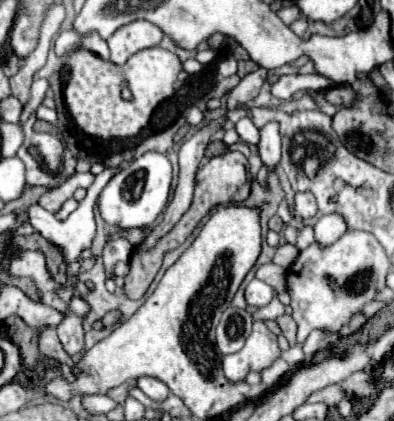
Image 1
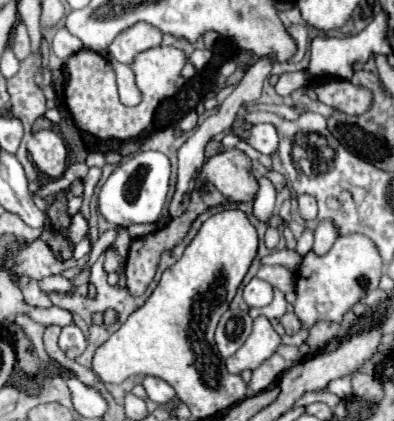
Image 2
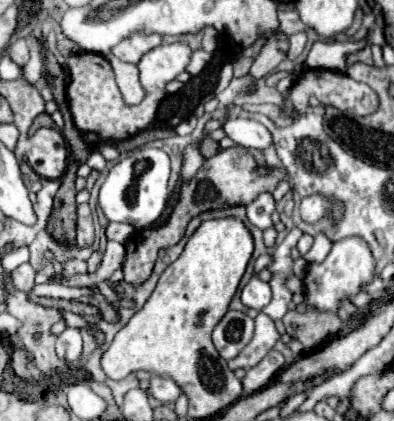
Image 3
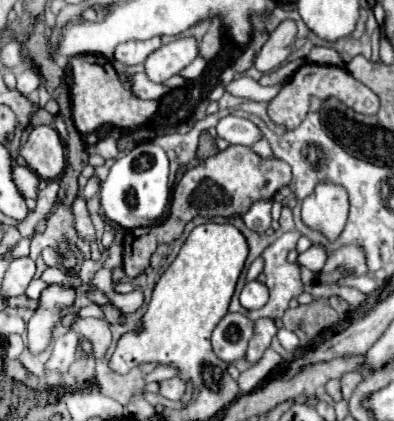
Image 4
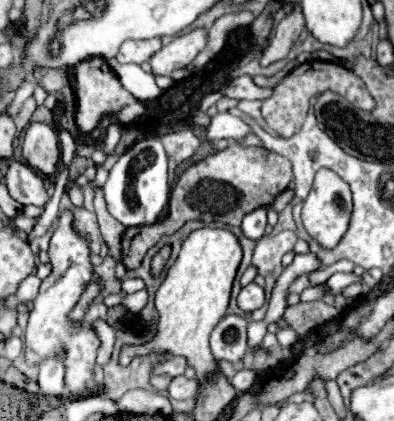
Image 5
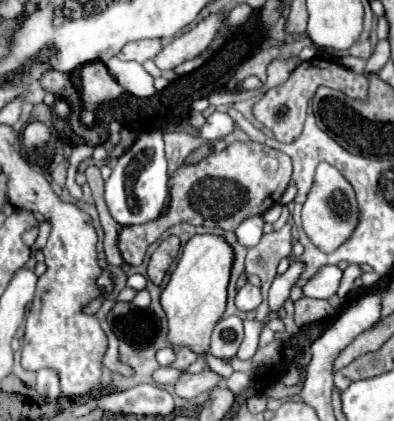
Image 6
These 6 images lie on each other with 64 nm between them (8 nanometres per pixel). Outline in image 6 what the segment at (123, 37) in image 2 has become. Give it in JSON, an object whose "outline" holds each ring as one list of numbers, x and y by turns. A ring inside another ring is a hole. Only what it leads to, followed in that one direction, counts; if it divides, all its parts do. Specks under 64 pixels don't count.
{"outline":[[136,40,136,42,128,42,120,50,118,58,120,60,136,60,142,64,142,62,154,58,160,52,160,48,162,48,160,40]]}

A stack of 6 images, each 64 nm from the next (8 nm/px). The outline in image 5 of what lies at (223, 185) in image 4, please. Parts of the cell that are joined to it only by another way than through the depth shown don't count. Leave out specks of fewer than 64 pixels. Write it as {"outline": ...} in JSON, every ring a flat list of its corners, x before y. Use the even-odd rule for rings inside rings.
{"outline":[[230,144,226,150,210,154,208,158,192,164,182,172,174,190,170,192,168,216,150,226,128,228,122,236,122,262,134,270,142,264,148,248,158,242,158,236,172,234,188,220,200,220,204,224,222,222,226,226,240,226,242,218,256,208,270,206,278,194,282,194,292,180,292,164,288,158,270,152,262,146]]}

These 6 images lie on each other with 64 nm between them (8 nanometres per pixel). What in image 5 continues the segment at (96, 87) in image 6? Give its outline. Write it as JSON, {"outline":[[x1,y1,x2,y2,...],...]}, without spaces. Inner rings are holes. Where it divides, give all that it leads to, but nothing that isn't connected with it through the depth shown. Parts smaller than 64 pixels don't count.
{"outline":[[92,58,92,60,80,62,74,70,76,70,76,100,78,100,76,124,82,132,92,132,98,120,106,114,116,114,122,124,130,124,146,112,144,104,140,104,132,94,124,90,106,62,98,64,98,58]]}

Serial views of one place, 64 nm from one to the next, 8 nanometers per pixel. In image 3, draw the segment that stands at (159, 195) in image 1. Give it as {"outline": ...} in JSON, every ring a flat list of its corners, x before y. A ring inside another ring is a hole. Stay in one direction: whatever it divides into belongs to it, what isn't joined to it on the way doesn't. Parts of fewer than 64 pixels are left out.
{"outline":[[136,148,122,156,108,172,100,188,100,208,110,222,126,222,134,228,146,228,154,224,168,202,168,178,170,158,160,148]]}

